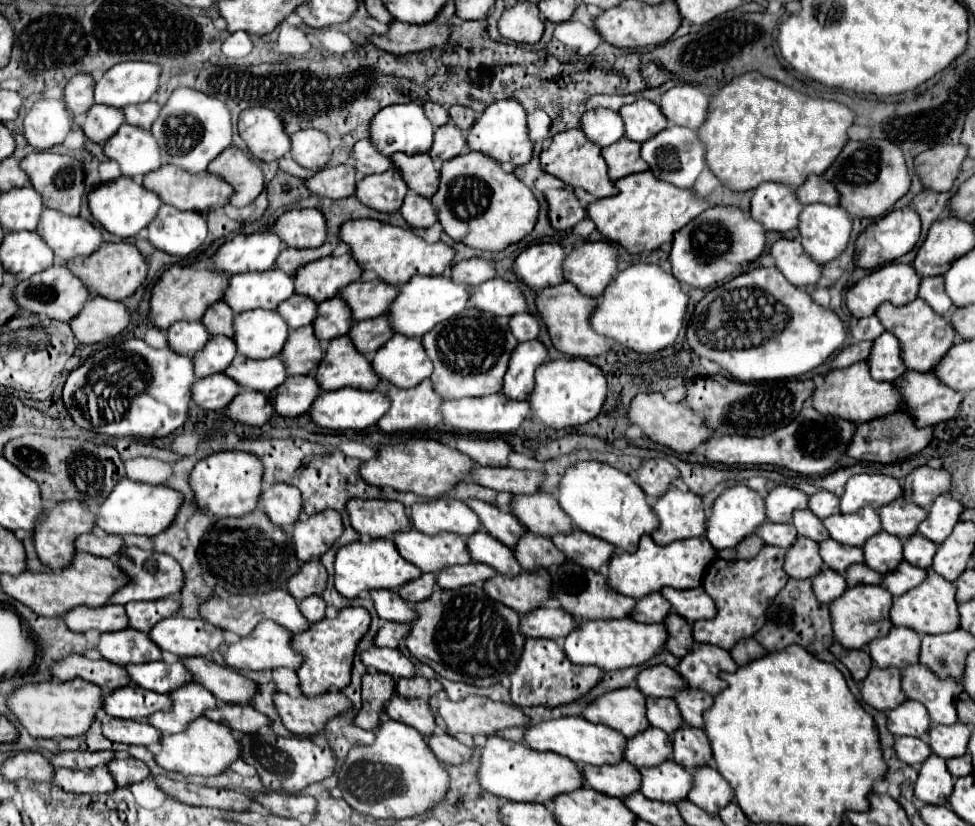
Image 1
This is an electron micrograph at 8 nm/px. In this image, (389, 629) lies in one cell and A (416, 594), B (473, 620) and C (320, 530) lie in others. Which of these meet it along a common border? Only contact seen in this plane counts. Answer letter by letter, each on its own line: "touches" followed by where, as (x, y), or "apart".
A: apart
B: touches (409, 631)
C: apart

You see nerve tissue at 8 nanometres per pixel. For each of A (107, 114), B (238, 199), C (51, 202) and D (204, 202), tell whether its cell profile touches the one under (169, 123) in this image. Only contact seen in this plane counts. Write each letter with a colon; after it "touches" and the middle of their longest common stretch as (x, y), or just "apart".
A: apart
B: touches (217, 156)
C: apart
D: touches (183, 169)

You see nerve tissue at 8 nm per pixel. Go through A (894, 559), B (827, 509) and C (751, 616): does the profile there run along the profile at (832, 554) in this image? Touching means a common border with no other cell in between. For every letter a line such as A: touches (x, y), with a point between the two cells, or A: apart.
A: touches (863, 555)
B: apart
C: apart

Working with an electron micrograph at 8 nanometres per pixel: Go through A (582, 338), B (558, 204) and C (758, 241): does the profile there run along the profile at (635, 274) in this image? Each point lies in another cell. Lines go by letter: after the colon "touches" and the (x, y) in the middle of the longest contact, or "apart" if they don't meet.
A: touches (591, 326)
B: apart
C: touches (676, 278)

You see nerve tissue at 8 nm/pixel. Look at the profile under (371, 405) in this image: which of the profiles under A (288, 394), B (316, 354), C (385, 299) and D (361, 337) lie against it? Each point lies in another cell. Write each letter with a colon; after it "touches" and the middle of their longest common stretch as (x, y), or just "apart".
A: touches (312, 401)
B: apart
C: apart
D: apart

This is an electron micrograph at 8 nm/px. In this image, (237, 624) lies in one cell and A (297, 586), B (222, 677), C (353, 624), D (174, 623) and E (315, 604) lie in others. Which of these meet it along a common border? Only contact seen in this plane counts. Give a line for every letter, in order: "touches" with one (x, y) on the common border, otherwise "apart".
A: touches (291, 595)
B: apart
C: touches (303, 631)
D: touches (214, 625)
E: touches (303, 614)

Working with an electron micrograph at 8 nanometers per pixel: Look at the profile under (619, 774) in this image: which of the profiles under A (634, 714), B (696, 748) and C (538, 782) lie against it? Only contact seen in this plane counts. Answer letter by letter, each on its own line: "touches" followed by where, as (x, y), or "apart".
A: apart
B: apart
C: touches (583, 776)

